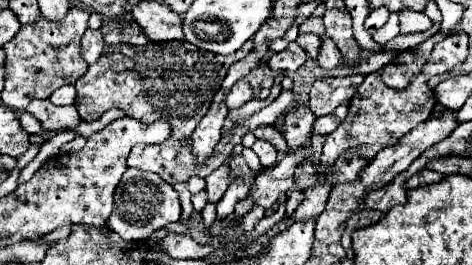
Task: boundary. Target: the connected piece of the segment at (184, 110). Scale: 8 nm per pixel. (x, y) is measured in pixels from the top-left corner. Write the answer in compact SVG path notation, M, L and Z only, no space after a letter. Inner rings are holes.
M104 21L100 27L102 35L104 35L104 51L102 57L90 65L88 73L84 77L80 77L80 81L76 81L76 89L78 89L78 97L76 97L76 109L82 117L82 121L96 121L104 111L118 107L124 109L124 113L128 117L134 117L142 123L152 123L152 121L168 121L172 125L172 137L176 139L188 139L192 135L192 129L196 127L196 123L200 123L200 119L208 113L208 105L212 103L212 97L216 95L216 91L220 89L222 81L224 81L224 73L228 73L228 59L222 55L214 55L214 53L198 53L200 59L192 59L196 57L196 51L192 51L190 45L180 45L180 41L172 41L172 43L154 43L148 41L144 37L144 33L138 27L132 27L134 33L116 33L116 23L114 21ZM180 61L192 63L196 61L196 65L200 67L200 79L188 79L180 75Z

